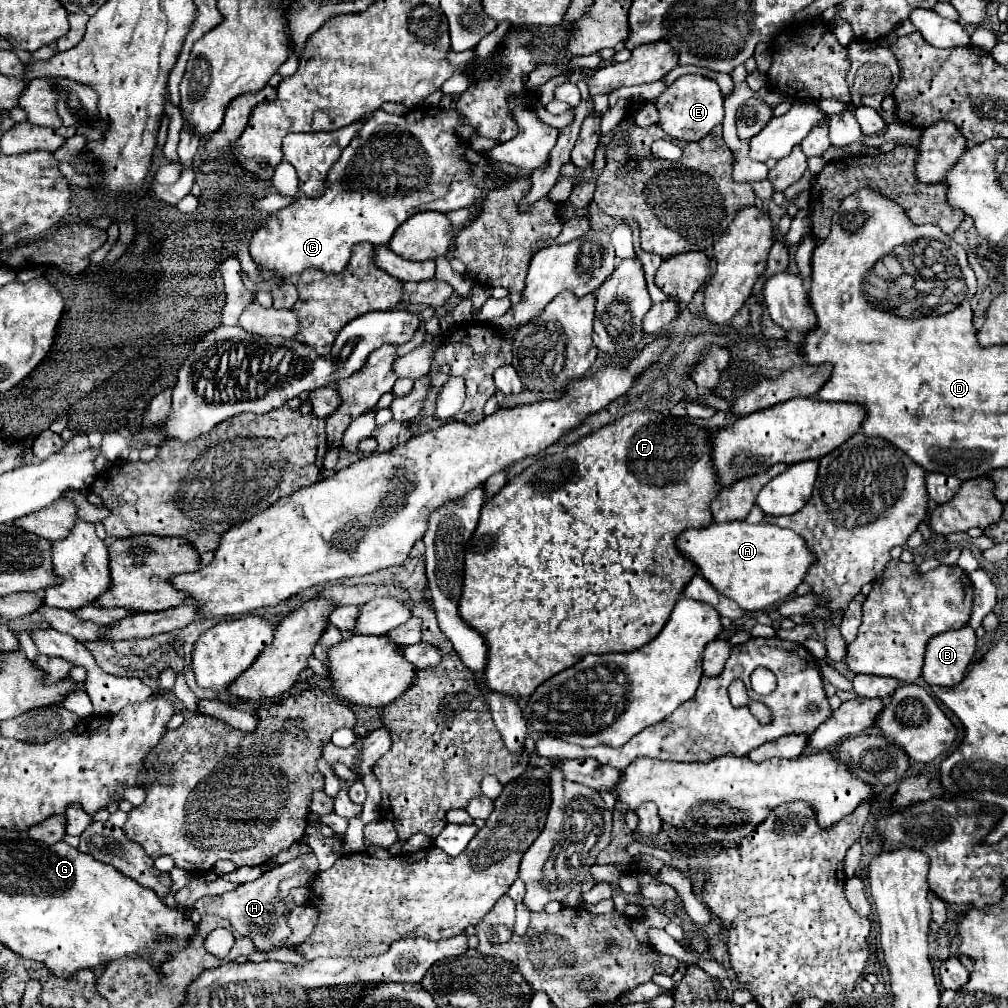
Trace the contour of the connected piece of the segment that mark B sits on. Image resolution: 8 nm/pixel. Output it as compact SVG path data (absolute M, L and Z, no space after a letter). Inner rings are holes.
M970 625L934 635L926 645L922 677L928 685L956 685L966 675L974 651L976 633Z

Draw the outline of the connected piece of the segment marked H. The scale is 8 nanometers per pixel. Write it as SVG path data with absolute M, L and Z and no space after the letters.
M314 851L304 853L304 855L292 859L284 865L274 867L272 871L264 873L256 881L240 885L234 893L224 893L224 895L218 895L218 897L202 897L194 905L194 909L202 915L212 913L212 915L218 915L222 919L228 919L230 923L234 923L234 929L238 929L240 935L250 937L254 941L256 951L266 953L268 949L272 949L276 943L284 941L290 935L290 927L284 921L284 915L286 915L288 909L286 909L286 903L282 899L278 899L278 883L282 879L288 879L288 877L296 875L300 869L306 869L306 871L312 871L312 873L318 871L318 859L316 859Z

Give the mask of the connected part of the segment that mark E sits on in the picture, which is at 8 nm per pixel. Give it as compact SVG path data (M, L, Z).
M684 75L678 77L662 95L656 97L654 105L658 109L658 125L676 141L698 141L706 137L724 119L724 97L716 81L704 75Z

